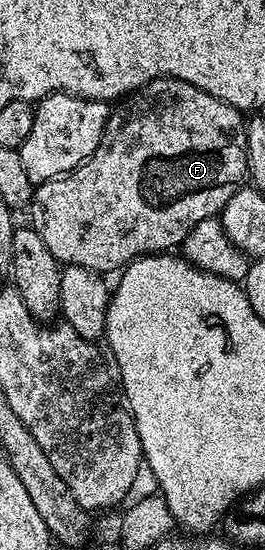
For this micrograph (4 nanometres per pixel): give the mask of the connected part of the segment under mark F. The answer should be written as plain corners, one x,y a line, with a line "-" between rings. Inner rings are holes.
160,76
157,80
149,80
137,92
129,93
117,107
111,111
108,122
104,126
104,134
100,138
100,146
96,146
93,154
79,168
73,168
65,176
57,176
48,182
37,185
34,196
30,199
28,205
29,223
36,230
36,234
40,234
40,238
44,238
44,246
48,246
48,250
52,250
59,265
75,264
76,266
84,266
93,272
109,274
109,272
115,271
114,273
117,273
125,268
130,261
137,260
139,256
162,254
167,250
177,249
185,236
197,224
213,216
218,216
228,202
228,198
232,198
232,194
236,194
247,179
246,120
243,113
239,109
233,108
232,105
226,104
220,98
192,86
192,82
184,82
174,76

